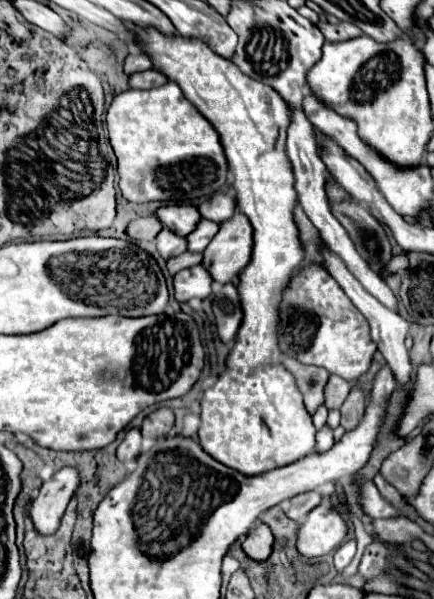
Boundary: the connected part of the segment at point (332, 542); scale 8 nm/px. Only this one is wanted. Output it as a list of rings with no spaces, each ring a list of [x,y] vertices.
[[[328,501],[320,503],[308,513],[298,533],[298,551],[302,557],[322,557],[336,549],[348,535],[348,523],[344,515]]]

